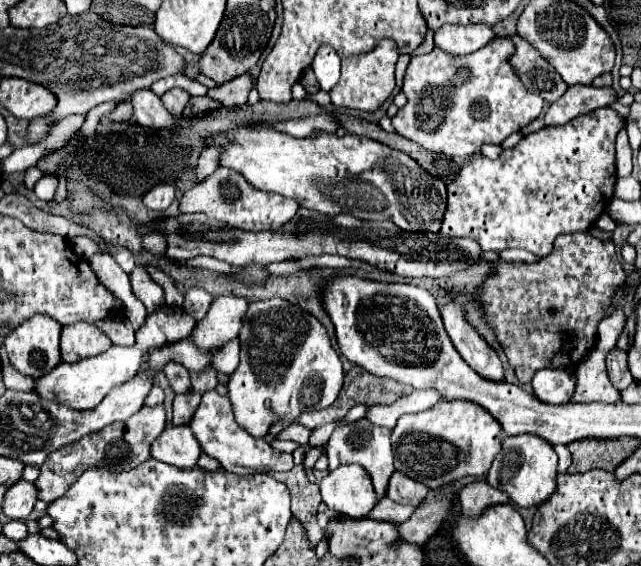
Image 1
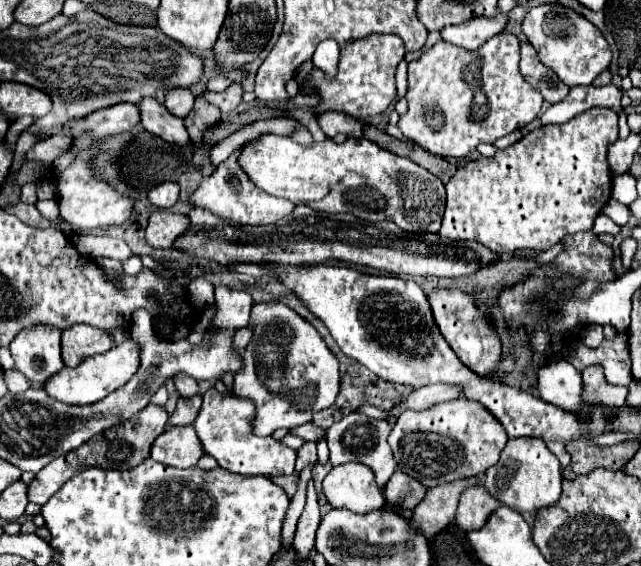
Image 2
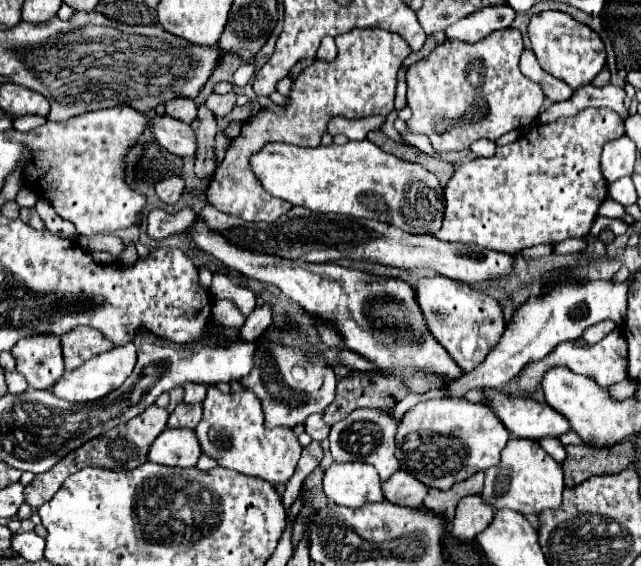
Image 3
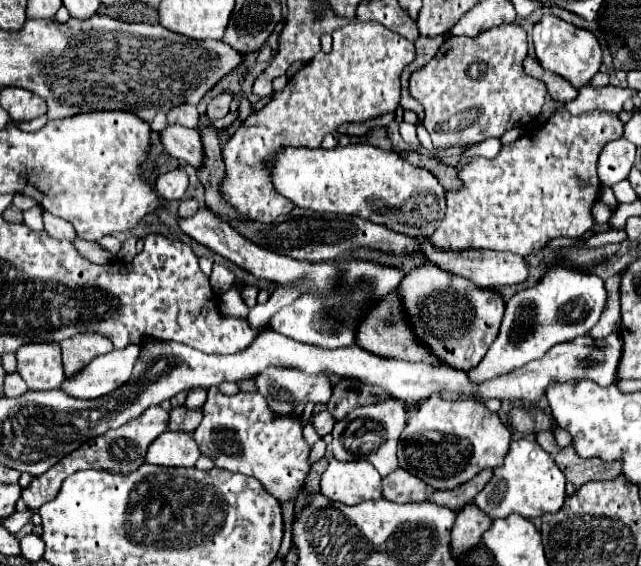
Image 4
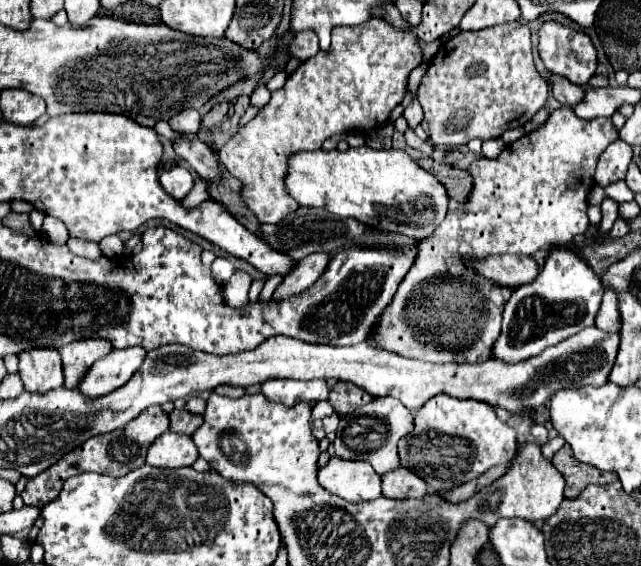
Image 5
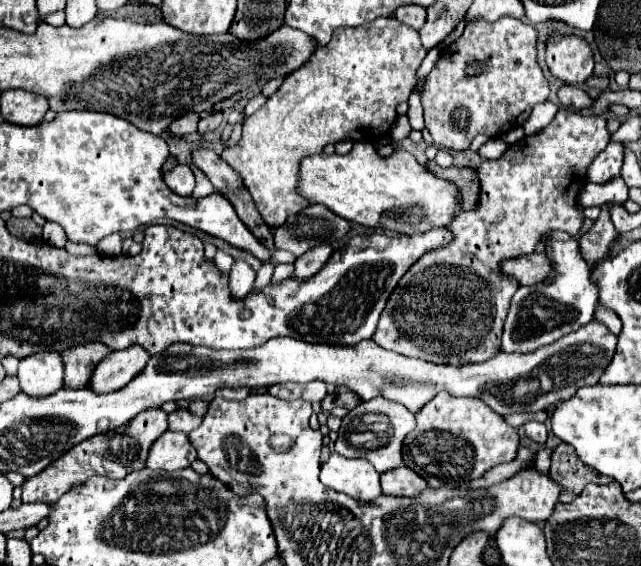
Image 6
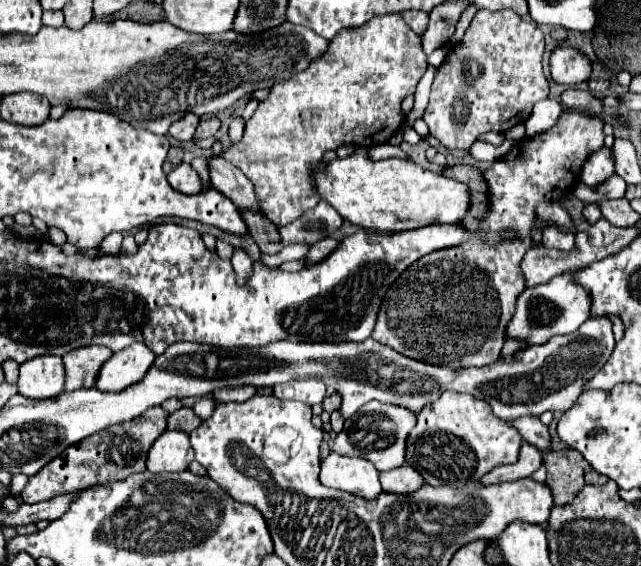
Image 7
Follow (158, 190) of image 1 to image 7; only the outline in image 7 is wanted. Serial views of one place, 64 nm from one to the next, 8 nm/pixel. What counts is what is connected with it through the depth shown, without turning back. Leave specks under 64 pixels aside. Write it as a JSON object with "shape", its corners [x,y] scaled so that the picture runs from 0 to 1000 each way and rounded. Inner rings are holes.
{"shape":[[[281,290],[262,307],[262,325],[284,339],[284,343],[309,343],[312,339],[312,314],[300,300],[296,290]]]}

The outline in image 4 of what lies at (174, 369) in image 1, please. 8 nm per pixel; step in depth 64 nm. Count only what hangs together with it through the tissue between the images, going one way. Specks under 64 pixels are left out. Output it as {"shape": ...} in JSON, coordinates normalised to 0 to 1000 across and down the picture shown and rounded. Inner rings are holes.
{"shape":[[[315,686],[293,689],[293,703],[290,703],[293,721],[315,721],[318,710],[321,710],[321,689],[315,689]]]}

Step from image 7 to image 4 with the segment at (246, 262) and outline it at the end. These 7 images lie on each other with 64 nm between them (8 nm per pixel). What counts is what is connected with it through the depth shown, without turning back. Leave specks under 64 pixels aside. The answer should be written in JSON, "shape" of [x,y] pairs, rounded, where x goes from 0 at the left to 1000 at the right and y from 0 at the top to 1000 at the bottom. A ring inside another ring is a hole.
{"shape":[[[368,498],[346,527],[343,527],[343,548],[346,558],[368,558],[368,562],[381,562],[387,555],[387,541],[378,534],[374,527],[374,498]]]}

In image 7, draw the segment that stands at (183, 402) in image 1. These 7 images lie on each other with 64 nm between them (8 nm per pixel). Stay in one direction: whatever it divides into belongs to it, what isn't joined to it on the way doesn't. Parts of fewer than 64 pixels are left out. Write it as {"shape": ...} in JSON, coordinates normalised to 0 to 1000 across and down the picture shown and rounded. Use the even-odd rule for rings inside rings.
{"shape":[[[281,721],[262,735],[262,756],[296,767],[315,742],[300,728],[300,721]]]}

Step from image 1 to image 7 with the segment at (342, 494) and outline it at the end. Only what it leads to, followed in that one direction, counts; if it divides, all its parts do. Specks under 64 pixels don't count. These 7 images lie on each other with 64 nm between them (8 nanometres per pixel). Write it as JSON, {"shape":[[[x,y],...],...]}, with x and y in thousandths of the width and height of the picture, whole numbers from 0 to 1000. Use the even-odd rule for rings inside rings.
{"shape":[[[515,799],[515,806],[502,813],[499,852],[512,862],[524,862],[568,883],[583,883],[596,869],[590,830],[580,816],[568,809],[530,806],[524,799]]]}

